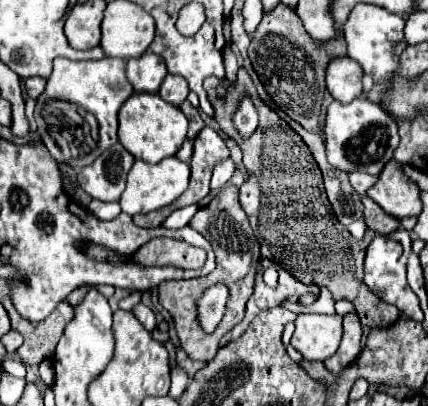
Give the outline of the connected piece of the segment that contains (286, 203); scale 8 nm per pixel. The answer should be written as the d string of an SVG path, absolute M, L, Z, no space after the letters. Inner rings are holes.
M243 67L239 68L237 77L235 85L231 85L227 79L223 80L227 92L225 99L218 99L216 95L217 86L222 83L214 76L206 78L203 87L216 111L220 129L238 141L244 153L244 167L250 175L240 187L240 203L250 219L254 235L260 241L262 257L274 261L304 285L326 287L334 299L356 299L352 303L364 327L390 325L390 321L400 317L398 309L390 303L384 303L364 283L364 255L376 233L368 229L364 239L356 241L346 227L338 223L324 191L322 173L306 143L258 97L254 83ZM244 90L249 92L260 117L260 125L248 137L248 141L240 141L240 135L232 125L232 114L242 97L240 91Z

